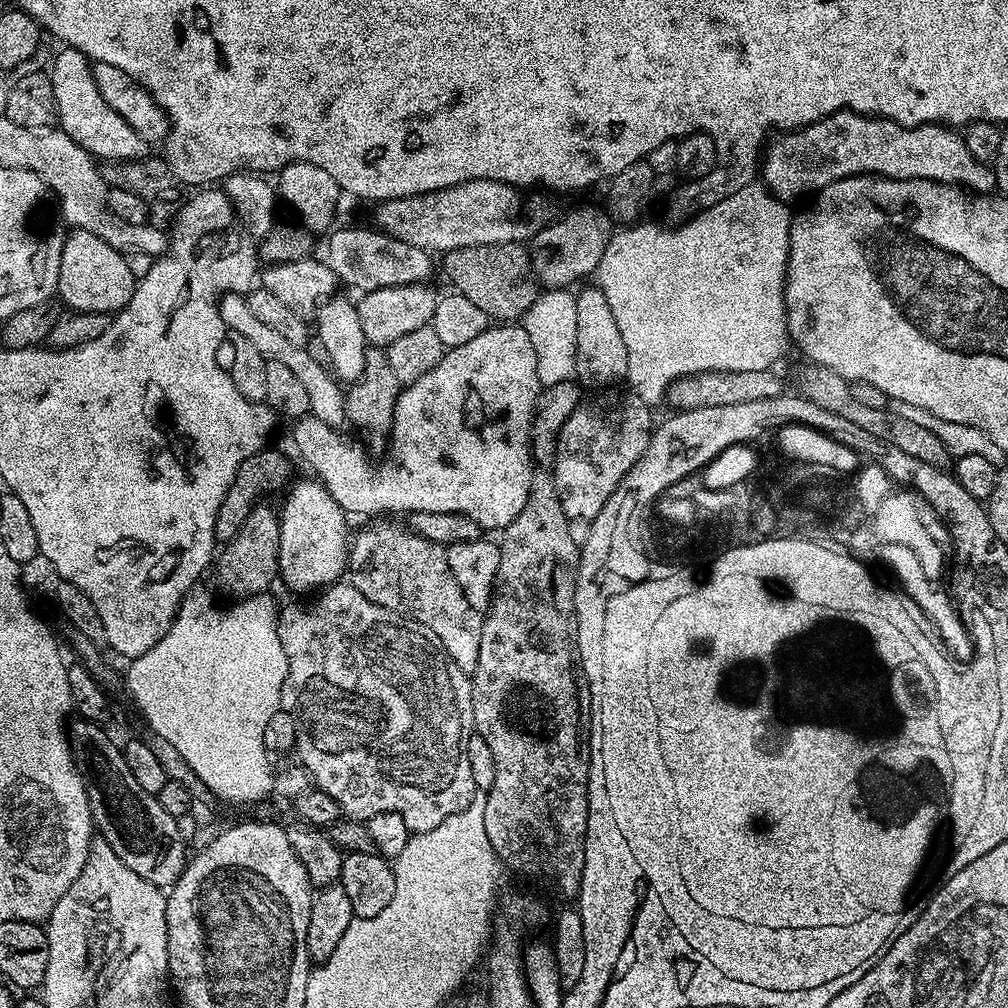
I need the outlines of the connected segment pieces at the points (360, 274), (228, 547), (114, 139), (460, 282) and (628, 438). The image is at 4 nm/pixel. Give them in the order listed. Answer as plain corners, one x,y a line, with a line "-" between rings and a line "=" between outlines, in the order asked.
372,226
339,228
327,233
326,263
341,285
349,284
350,287
357,288
357,293
363,294
394,286
423,284
429,279
427,276
432,272
433,257
418,246
406,246
406,242
387,236
=
257,502
250,510
246,522
238,530
238,534
233,540
227,541
219,549
218,555
214,560
214,572
216,568
216,580
228,592
233,592
233,597
247,598
258,596
269,591
268,587
272,583
277,583
280,570
280,517
277,509
271,508
265,502
=
64,46
59,50
61,52
53,58
50,67
58,127
70,134
70,138
74,138
74,142
78,142
78,146
82,146
82,150
89,152
97,161
149,159
150,145
146,138
135,132
134,126
130,126
118,110
110,110
110,106
106,106
106,98
102,98
98,82
94,82
93,61
77,48
=
491,244
450,250
442,256
444,276
459,295
470,298
478,310
486,313
489,321
516,322
538,295
538,280
529,249
526,249
524,244
=
600,390
589,398
581,399
579,406
566,418
566,426
562,426
558,438
558,450
556,451
556,463
550,471
556,480
558,498
562,502
562,510
568,520
586,519
589,522
596,517
606,506
610,494
618,490
618,482
626,478
626,474
642,458
646,446
650,442
654,431
652,424
653,409
640,396
631,390

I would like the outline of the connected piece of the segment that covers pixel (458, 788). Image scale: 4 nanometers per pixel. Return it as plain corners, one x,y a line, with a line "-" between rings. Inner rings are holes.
350,582
329,584
319,594
313,595
305,604
288,604
279,609
276,618
278,638
282,638
282,650
286,650
288,659
288,673
286,682
280,691
280,706
288,712
296,723
295,751
300,752
299,763
312,777
315,787
319,791
330,794
340,806
345,817
355,821
366,822
374,818
374,814
402,814
409,833
415,834
434,830
434,826
442,826
450,814
458,810
466,810
470,806
472,797
477,795
478,789
474,782
474,774
470,774
470,758
468,757
468,743
474,735
472,723
472,682
469,673
452,661
444,648
443,642
422,622
412,620
408,616
398,614
394,610
386,610
386,606
378,606
366,598

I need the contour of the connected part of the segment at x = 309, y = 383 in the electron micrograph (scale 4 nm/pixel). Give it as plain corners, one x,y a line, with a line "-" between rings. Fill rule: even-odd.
226,292
218,300
222,322
228,332
237,332
254,346
264,356
265,360
277,360
282,362
282,366
287,368
297,376
306,390
306,395
310,397
310,413
324,424
329,424
331,428
339,429
345,423
344,402
345,389
341,381
328,368
318,366
314,358
310,358
307,347
302,344
289,342
285,336
278,334
278,330
273,330
270,326
265,326
250,311
247,299
239,292
-
341,388
341,389
340,389
-
341,424
341,425
340,425

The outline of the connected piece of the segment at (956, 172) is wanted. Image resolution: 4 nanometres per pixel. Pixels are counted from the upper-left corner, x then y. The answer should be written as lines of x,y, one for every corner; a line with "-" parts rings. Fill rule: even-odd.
845,110
777,136
780,137
776,141
773,139
763,149
762,180
769,192
785,202
800,200
803,196
812,198
817,192
842,178
869,174
885,176
891,180
933,180
939,184
954,184
973,194
992,194
997,191
995,171
967,149
963,135
952,126
920,124
916,128
904,128
895,120

